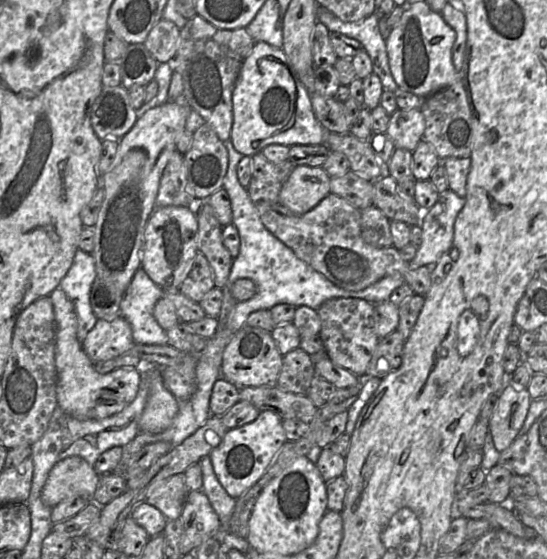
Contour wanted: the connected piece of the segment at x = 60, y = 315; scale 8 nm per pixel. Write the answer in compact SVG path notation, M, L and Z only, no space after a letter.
M56 288L49 295L55 321L55 367L57 374L56 400L65 413L79 420L99 420L122 411L136 397L141 381L141 369L122 367L100 374L86 355L77 338L77 316L67 295Z

